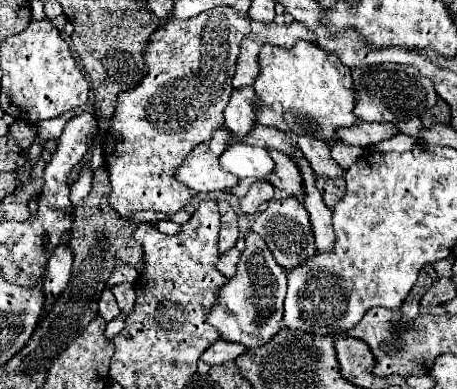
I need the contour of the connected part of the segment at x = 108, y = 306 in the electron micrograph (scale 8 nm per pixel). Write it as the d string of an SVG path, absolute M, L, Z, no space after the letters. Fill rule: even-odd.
M104 289L102 297L100 297L100 301L98 301L98 313L100 313L100 317L106 319L106 321L112 321L112 319L120 313L120 309L118 309L118 305L116 305L114 295L110 293L110 289Z

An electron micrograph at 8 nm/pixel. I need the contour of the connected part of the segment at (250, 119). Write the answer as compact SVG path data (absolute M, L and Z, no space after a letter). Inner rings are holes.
M252 87L232 91L230 103L224 111L226 127L242 141L256 125L256 107L258 107L258 97L252 91Z

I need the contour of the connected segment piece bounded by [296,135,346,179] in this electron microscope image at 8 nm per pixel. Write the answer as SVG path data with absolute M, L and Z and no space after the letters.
M306 135L298 137L296 143L298 143L298 149L302 151L304 159L310 163L310 167L312 167L312 171L316 175L330 177L330 179L332 177L336 179L336 177L344 175L346 169L338 167L338 163L330 155L330 147L326 143L322 143L322 141L314 139L314 137L306 137Z

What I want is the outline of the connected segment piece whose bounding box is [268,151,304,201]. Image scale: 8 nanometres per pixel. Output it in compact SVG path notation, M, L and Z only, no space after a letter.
M268 151L268 153L276 163L274 175L270 175L268 181L274 187L278 187L278 189L286 191L288 195L298 197L302 201L304 187L302 187L302 173L300 173L298 165L292 159L286 159L286 155L280 155L280 151Z

